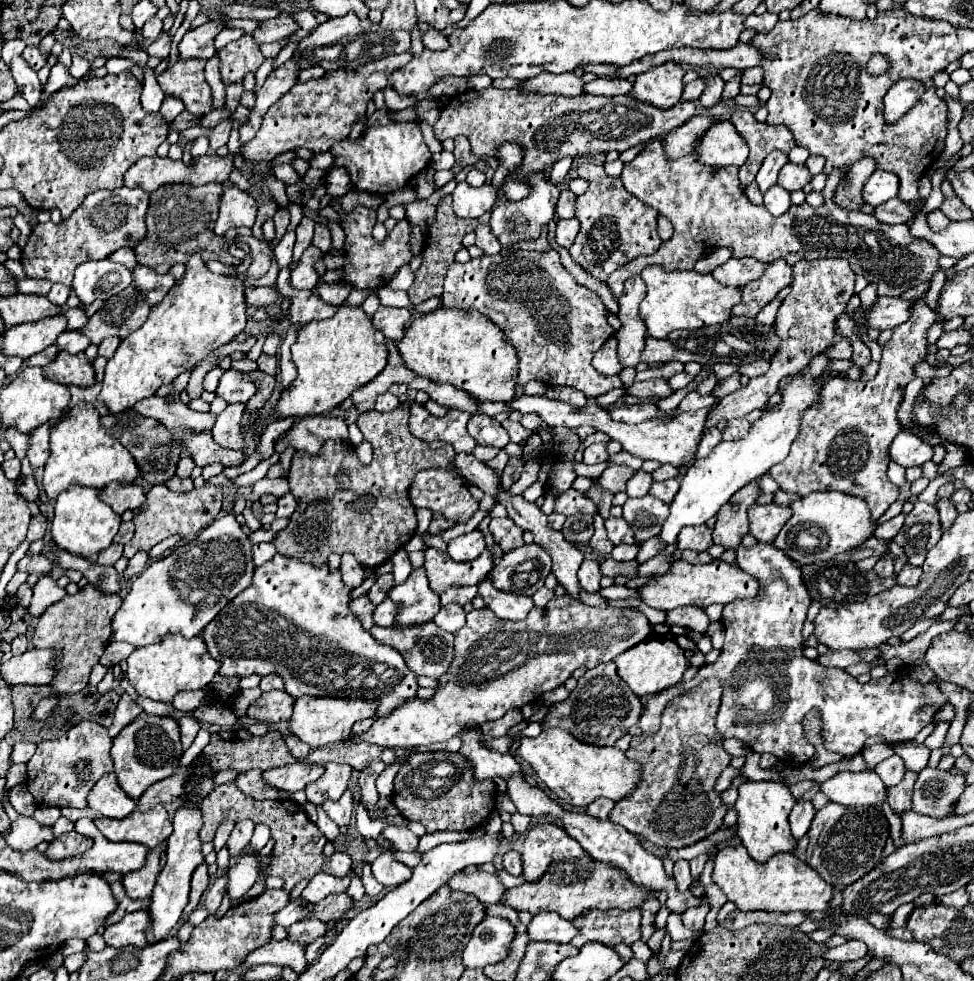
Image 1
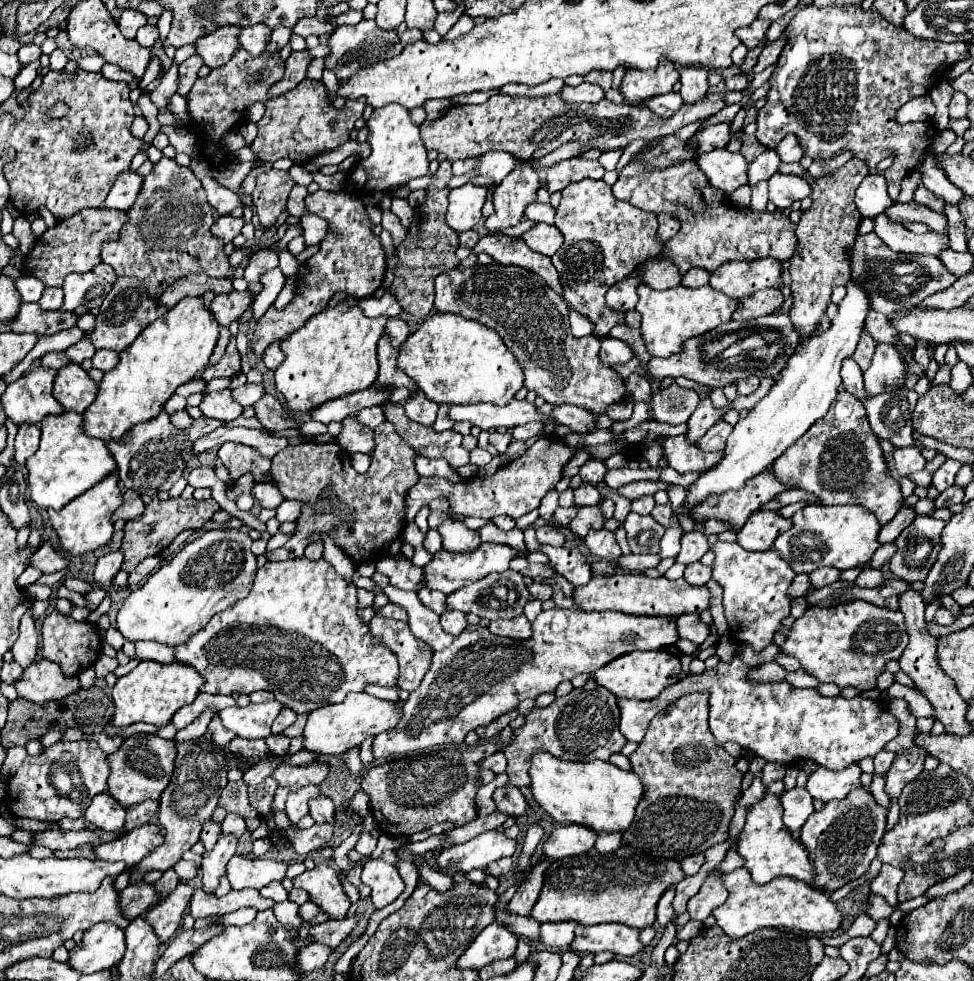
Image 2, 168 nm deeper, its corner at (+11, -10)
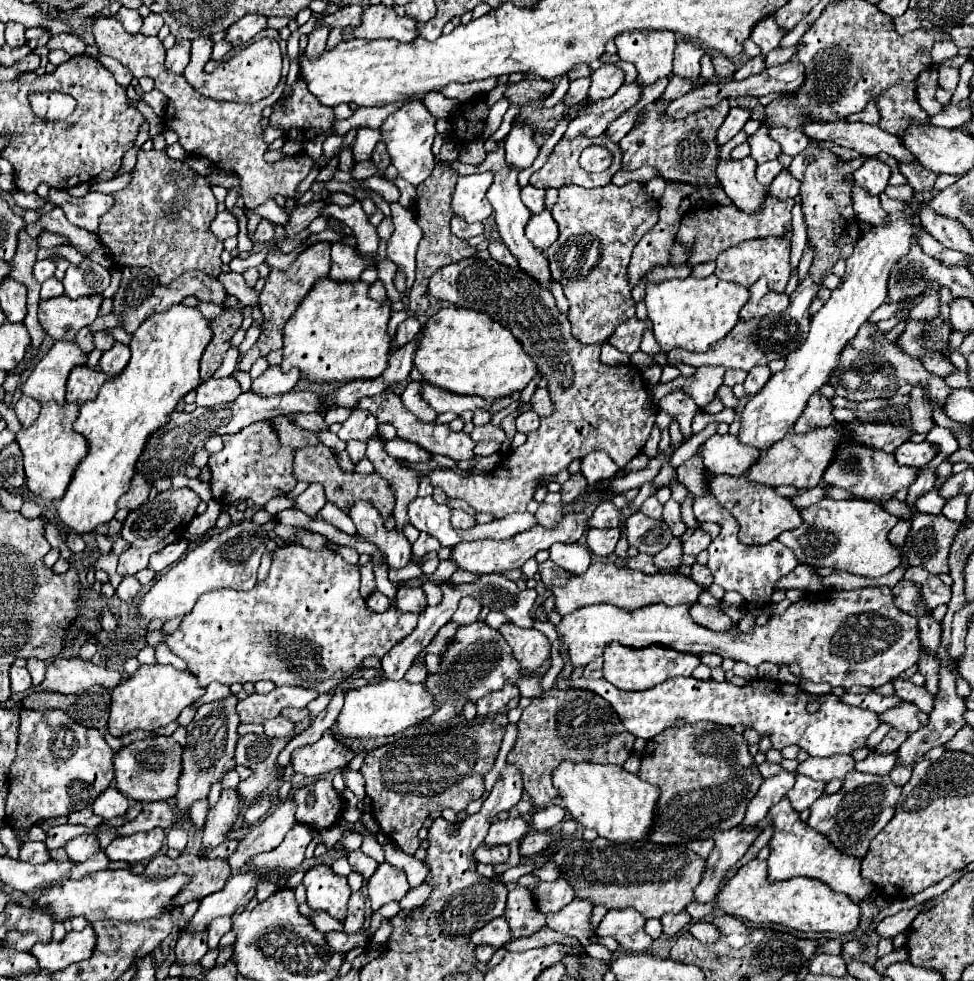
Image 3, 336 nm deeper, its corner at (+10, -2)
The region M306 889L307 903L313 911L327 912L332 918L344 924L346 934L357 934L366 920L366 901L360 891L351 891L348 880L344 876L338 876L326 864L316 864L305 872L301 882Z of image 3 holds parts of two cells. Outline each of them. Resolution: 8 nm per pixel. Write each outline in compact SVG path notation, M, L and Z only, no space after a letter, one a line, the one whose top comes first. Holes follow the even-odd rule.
M316 864L305 872L301 883L306 889L309 908L327 912L338 921L346 919L351 895L346 877L335 874L331 866Z
M351 891L346 919L341 921L346 934L357 934L361 930L360 928L363 927L366 920L366 911L366 901L363 894L360 891Z

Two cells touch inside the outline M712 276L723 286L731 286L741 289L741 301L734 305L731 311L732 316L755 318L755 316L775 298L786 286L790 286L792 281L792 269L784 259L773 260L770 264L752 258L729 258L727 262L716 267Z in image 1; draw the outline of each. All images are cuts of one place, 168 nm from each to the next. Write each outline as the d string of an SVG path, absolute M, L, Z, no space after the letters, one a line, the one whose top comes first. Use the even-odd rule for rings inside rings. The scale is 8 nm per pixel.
M729 258L727 262L716 267L712 276L723 286L731 286L741 289L752 280L762 276L767 264L752 258Z
M784 259L773 260L766 265L762 276L741 287L741 301L734 305L732 316L755 316L792 281L792 269Z

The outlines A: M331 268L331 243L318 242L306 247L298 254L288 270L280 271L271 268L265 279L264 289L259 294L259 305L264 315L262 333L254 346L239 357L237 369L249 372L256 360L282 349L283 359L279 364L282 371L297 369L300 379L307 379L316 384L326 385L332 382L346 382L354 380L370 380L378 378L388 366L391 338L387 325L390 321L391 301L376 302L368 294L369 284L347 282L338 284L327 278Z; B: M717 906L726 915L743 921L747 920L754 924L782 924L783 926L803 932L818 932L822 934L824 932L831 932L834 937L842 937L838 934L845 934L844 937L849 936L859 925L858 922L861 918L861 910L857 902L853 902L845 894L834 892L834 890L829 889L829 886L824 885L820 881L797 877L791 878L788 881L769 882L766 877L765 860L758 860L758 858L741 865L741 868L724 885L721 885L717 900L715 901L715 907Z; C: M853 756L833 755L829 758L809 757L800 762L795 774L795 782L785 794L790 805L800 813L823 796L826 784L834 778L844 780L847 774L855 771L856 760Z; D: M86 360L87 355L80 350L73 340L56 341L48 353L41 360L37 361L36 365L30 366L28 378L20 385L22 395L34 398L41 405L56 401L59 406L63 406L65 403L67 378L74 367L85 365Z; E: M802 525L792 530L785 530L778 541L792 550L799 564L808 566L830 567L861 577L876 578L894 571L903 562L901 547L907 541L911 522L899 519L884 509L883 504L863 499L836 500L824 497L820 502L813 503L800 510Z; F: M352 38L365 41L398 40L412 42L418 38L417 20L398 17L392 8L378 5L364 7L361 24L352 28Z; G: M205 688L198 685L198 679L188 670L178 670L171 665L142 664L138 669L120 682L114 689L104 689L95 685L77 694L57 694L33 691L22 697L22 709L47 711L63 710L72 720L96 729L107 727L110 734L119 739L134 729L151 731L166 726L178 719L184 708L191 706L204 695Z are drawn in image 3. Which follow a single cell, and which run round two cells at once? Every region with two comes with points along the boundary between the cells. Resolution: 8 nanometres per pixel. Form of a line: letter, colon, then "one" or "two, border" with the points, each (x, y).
A: two, border (326, 277), (322, 277), (311, 288), (283, 325), (281, 348)
B: one
C: two, border (798, 773), (812, 777), (826, 783)
D: one
E: two, border (899, 519), (887, 533), (887, 539), (900, 548)
F: one
G: two, border (110, 690), (109, 708), (107, 726)

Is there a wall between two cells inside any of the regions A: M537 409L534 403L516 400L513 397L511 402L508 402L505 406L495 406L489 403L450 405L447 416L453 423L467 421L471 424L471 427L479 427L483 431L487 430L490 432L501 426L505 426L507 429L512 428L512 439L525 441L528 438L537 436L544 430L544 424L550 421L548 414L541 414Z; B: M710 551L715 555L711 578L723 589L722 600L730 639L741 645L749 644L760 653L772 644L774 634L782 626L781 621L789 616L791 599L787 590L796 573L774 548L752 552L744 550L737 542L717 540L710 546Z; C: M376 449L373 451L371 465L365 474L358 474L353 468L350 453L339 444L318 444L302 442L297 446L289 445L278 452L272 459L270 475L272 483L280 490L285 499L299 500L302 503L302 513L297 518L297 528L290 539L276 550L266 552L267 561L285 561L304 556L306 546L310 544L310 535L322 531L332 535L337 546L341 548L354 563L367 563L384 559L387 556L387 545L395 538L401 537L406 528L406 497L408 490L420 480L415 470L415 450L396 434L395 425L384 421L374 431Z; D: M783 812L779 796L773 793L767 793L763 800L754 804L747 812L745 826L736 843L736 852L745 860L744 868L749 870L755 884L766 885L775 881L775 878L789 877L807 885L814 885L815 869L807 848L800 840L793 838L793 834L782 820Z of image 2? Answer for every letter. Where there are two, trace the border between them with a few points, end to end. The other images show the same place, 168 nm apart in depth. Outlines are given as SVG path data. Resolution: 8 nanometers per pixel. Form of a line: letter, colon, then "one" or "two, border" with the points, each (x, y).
A: two, border (544, 423), (541, 420), (532, 420), (515, 425), (512, 428)
B: one
C: one
D: one

